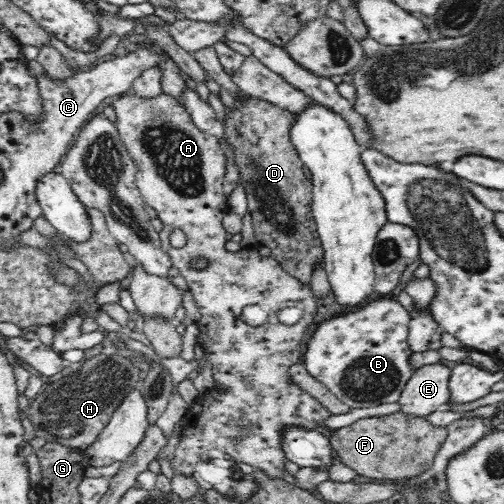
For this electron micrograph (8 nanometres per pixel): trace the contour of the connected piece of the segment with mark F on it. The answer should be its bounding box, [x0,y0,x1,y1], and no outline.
[329,412,447,479]

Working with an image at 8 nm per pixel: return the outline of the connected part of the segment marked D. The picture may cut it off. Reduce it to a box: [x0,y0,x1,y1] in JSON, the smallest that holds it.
[219,93,324,285]

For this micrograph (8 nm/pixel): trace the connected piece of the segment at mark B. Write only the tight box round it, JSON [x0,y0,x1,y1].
[302,296,415,408]

